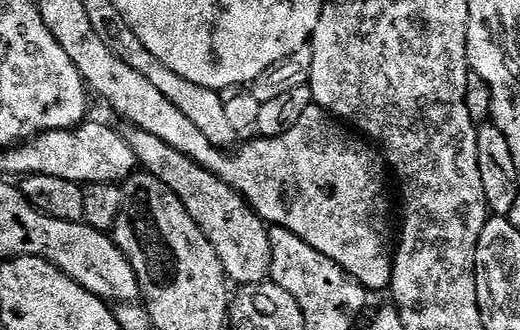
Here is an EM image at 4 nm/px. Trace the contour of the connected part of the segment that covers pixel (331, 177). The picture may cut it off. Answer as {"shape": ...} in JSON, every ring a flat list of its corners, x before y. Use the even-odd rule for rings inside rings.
{"shape":[[131,66,123,69,123,77,131,77,131,81,123,81,123,85,107,85,107,99,121,112,127,113,132,126,151,132,215,173,231,185,265,222,280,229,289,229,319,253,336,261,347,273,357,278,364,289,386,290,390,286,395,258,393,237,391,241,391,205,387,202,387,189,383,186,382,177,385,161,378,152,371,153,372,146,362,136,356,135,346,124,340,123,327,110,313,103,305,115,301,115,299,122,285,131,285,135,259,137,248,145,240,144,239,153,231,153,226,157,223,154,226,152,220,146,209,143,209,139,201,135,199,128,188,117,167,113,167,105,159,105,159,97,155,97,155,105,139,105,139,101,147,101,147,85,139,81,136,69]]}

